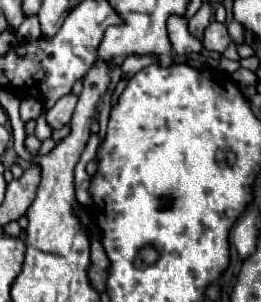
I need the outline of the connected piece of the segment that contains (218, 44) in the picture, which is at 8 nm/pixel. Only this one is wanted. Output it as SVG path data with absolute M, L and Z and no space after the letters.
M211 22L205 30L203 46L205 50L215 50L215 52L225 52L225 48L231 44L231 38L227 34L227 26L221 22Z

